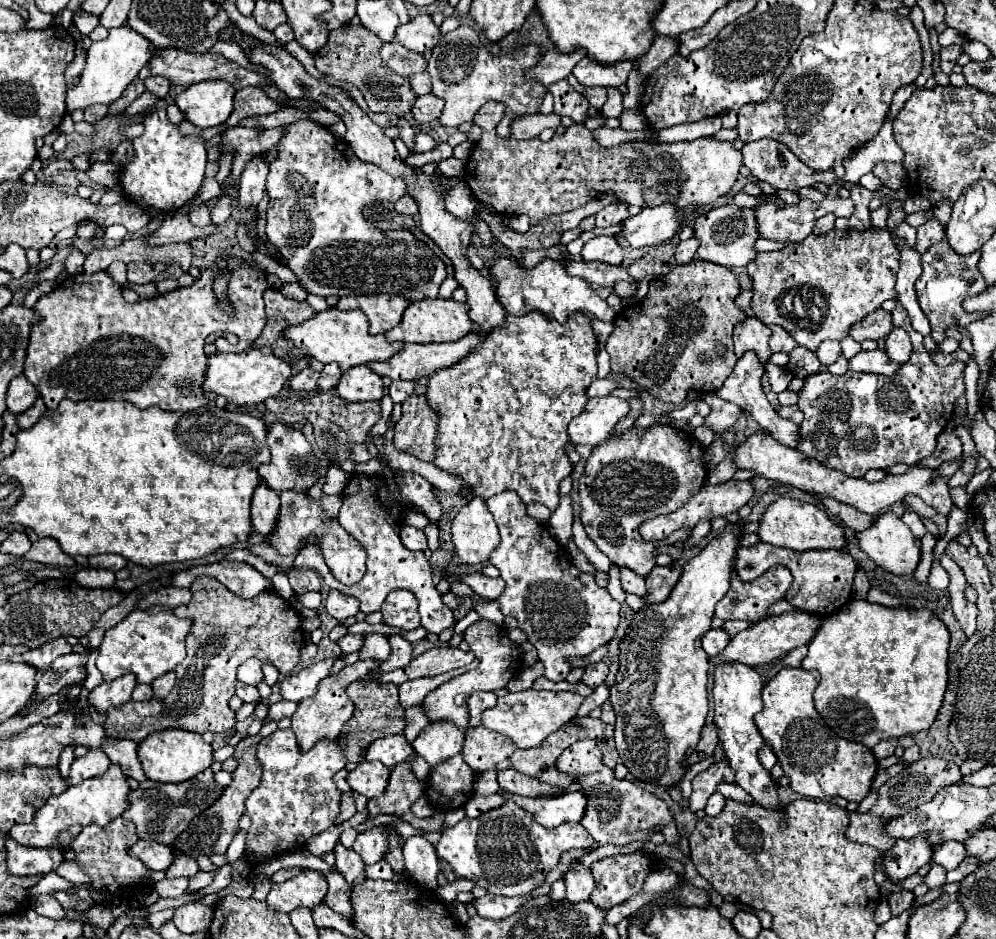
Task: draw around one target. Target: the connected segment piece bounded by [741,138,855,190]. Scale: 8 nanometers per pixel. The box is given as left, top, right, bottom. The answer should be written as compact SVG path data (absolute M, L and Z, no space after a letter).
M761 138L761 140L755 140L755 142L747 142L743 144L743 166L747 166L751 170L751 174L761 180L761 182L767 182L771 184L773 188L787 188L787 190L799 190L803 186L813 186L817 182L825 182L825 184L839 184L847 190L851 190L855 184L851 182L843 182L835 176L835 172L815 172L811 168L807 168L783 142L777 142L777 140L771 140L771 138Z

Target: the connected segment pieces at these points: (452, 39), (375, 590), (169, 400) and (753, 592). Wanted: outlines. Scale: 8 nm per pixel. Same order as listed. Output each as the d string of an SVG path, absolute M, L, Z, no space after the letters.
M459 26L457 30L445 34L439 44L433 48L433 54L427 64L427 72L431 76L433 94L445 100L445 108L439 116L439 122L447 128L457 128L463 122L473 120L475 112L489 100L505 102L506 114L497 126L500 137L510 135L511 122L519 116L537 114L541 102L545 98L545 88L525 76L525 72L541 60L537 46L527 46L513 54L495 56L489 52L487 42L469 26Z
M355 472L355 474L351 474L351 480L347 482L341 498L343 498L343 506L339 510L339 524L367 552L367 572L365 572L363 580L359 580L353 586L345 586L339 580L335 580L335 576L331 574L329 566L325 564L323 556L319 554L319 550L315 546L307 546L305 552L299 552L293 566L295 568L315 570L317 574L323 576L323 580L325 580L325 584L329 588L335 588L335 590L339 590L343 594L355 596L361 602L361 612L365 612L365 614L377 612L381 608L381 604L385 602L389 592L393 592L397 588L405 588L405 590L409 590L409 592L413 592L417 596L419 614L421 614L421 626L425 626L427 632L439 634L439 632L451 628L455 624L455 616L453 616L453 610L443 604L441 594L433 586L429 560L425 558L423 552L411 552L411 550L403 548L403 544L399 540L403 504L391 498L391 494L387 492L385 480L381 476L367 476L367 474Z
M219 258L191 286L137 304L123 300L121 288L107 272L67 276L33 308L39 314L39 324L31 328L23 374L51 410L63 398L75 402L89 398L127 400L141 410L159 406L165 412L205 406L207 398L199 388L203 384L205 338L215 332L233 332L245 350L265 326L265 276L251 266L229 268L229 300L235 312L229 316L217 308L211 282L213 274L225 268Z
M775 566L771 570L767 570L763 576L755 578L753 582L743 582L737 574L737 570L731 572L731 588L725 594L725 598L717 604L715 608L715 616L719 616L721 620L747 620L747 622L759 622L763 618L767 618L769 608L779 602L785 600L789 588L791 588L793 576L787 568L783 566Z

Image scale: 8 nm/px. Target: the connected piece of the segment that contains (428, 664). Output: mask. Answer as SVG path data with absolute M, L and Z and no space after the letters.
M441 646L441 648L431 648L427 652L423 652L421 656L413 658L405 668L399 670L391 670L391 672L381 672L379 674L379 682L387 684L393 682L397 686L401 686L407 680L415 680L415 678L423 678L423 676L437 676L449 670L457 670L457 668L465 668L473 662L473 654L467 650L459 650L459 648L451 648L451 646Z

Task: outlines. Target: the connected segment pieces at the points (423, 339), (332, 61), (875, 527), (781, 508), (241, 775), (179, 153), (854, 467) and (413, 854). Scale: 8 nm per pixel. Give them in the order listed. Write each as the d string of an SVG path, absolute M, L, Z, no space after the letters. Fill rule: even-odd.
M435 298L435 300L419 300L419 302L411 302L401 318L401 322L385 332L385 338L395 342L417 342L417 344L431 344L431 342L455 342L461 336L471 332L471 320L467 316L467 304L455 302L453 298L443 300L443 298Z
M345 24L343 28L331 30L327 44L315 54L315 66L321 74L357 86L371 112L393 112L397 116L403 116L411 110L411 104L415 102L417 96L415 92L411 92L407 78L397 76L395 72L391 72L391 68L383 64L379 56L379 48L381 48L381 40L375 34L371 34L367 28L359 24Z
M883 512L879 518L873 520L873 524L867 530L857 532L855 536L857 536L859 548L881 568L903 576L911 576L913 570L917 568L917 562L921 556L921 542L919 538L915 542L915 536L907 528L907 524L903 524L901 518L897 518L893 512Z
M779 498L773 504L767 506L765 514L759 520L759 530L757 536L761 542L781 546L781 548L791 548L797 552L805 550L827 550L827 548L843 548L845 538L843 530L829 520L827 512L813 504L805 504L801 500L793 498Z
M259 734L245 736L235 746L233 758L239 762L239 766L231 772L233 782L223 790L223 794L217 798L217 802L211 808L207 808L203 814L199 814L191 820L187 830L173 842L173 848L179 848L179 850L183 850L185 854L189 854L193 858L197 858L199 854L207 854L207 856L223 854L227 850L233 836L237 834L237 822L239 822L241 814L245 812L245 800L253 792L253 788L259 784L261 774L263 774L263 766L257 760L257 746L259 746L261 740L263 740L263 736L259 736Z
M155 108L143 118L145 132L133 138L135 158L127 168L121 170L119 182L127 198L137 202L141 208L157 208L173 212L185 202L197 196L201 182L205 178L205 142L199 136L181 136L177 126L165 116L165 108Z
M901 304L893 310L893 326L905 328L913 342L911 360L893 376L851 370L841 376L819 372L807 376L797 394L797 406L805 414L797 450L829 468L839 468L851 478L863 478L871 468L885 470L901 462L917 464L931 456L937 436L951 420L955 400L965 392L965 364L955 361L946 367L937 366L923 346L923 336L911 324L907 328L907 312ZM835 454L839 454L839 460L835 460Z
M411 836L403 842L403 856L405 856L405 870L425 888L437 888L437 874L439 874L439 860L435 848L423 836Z

